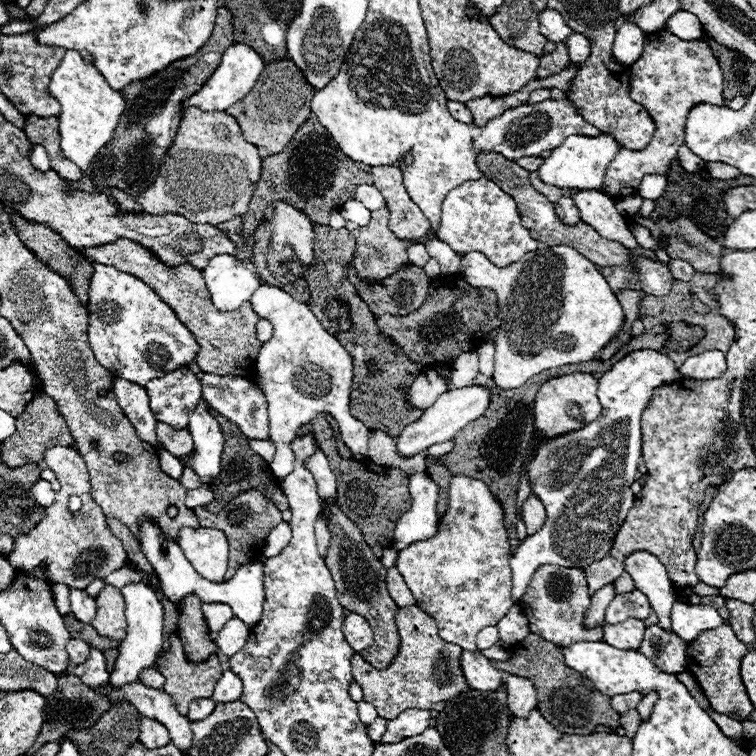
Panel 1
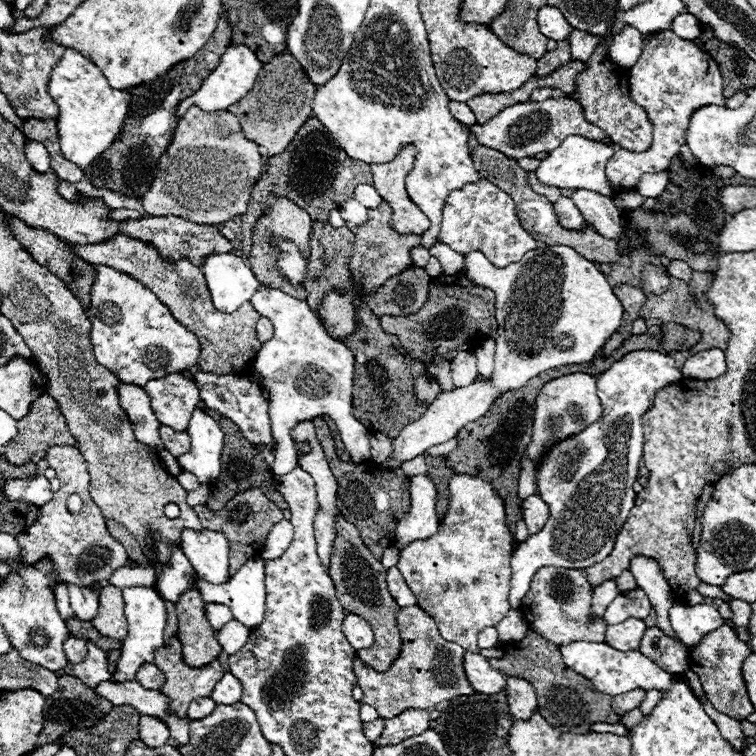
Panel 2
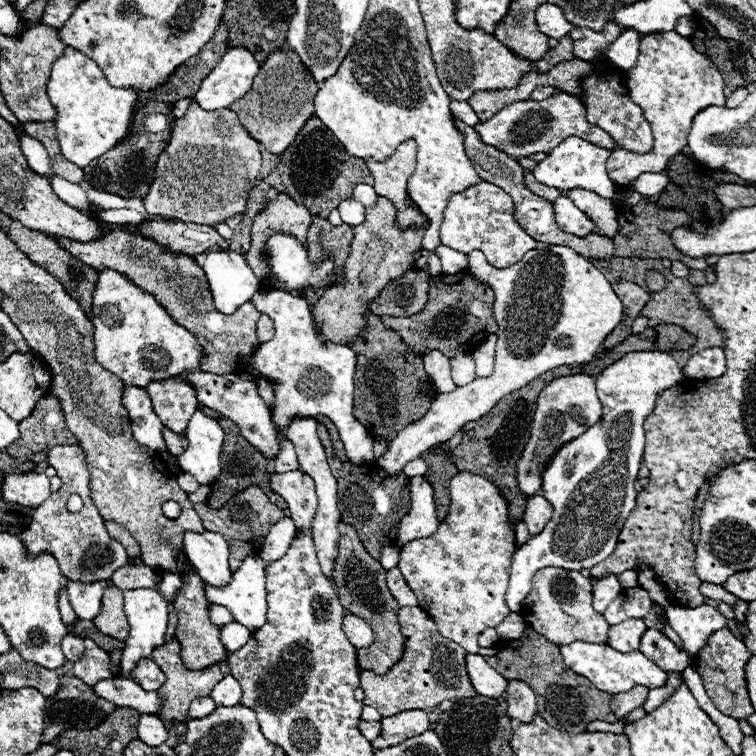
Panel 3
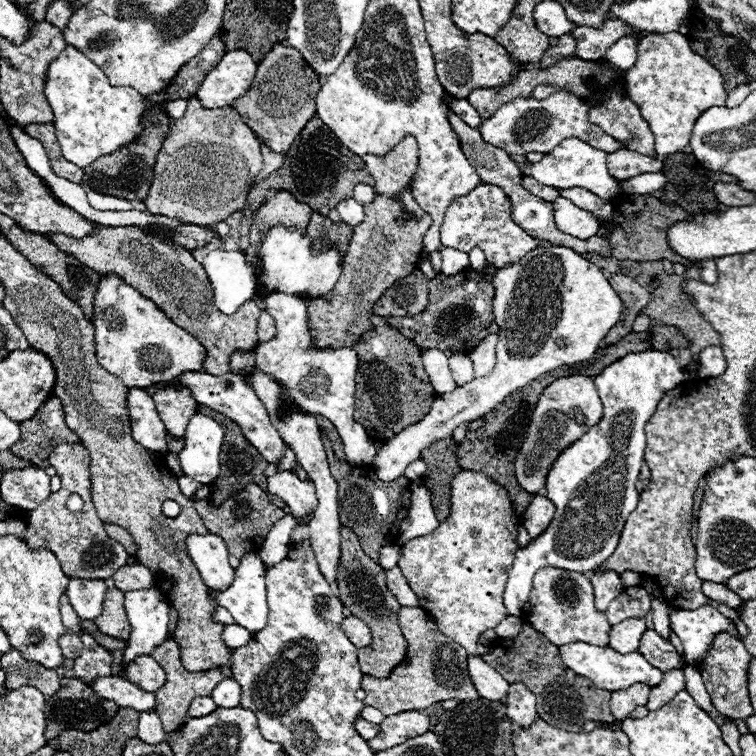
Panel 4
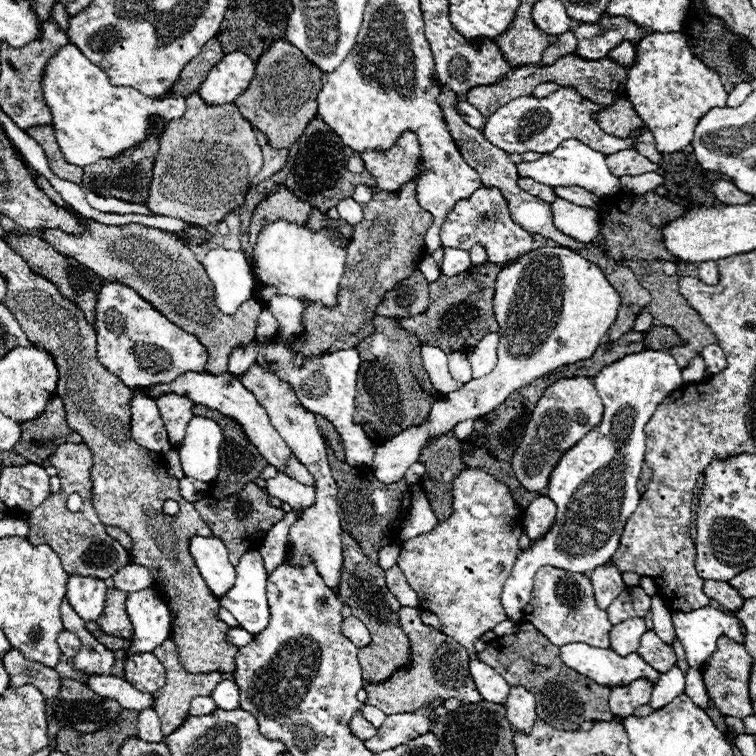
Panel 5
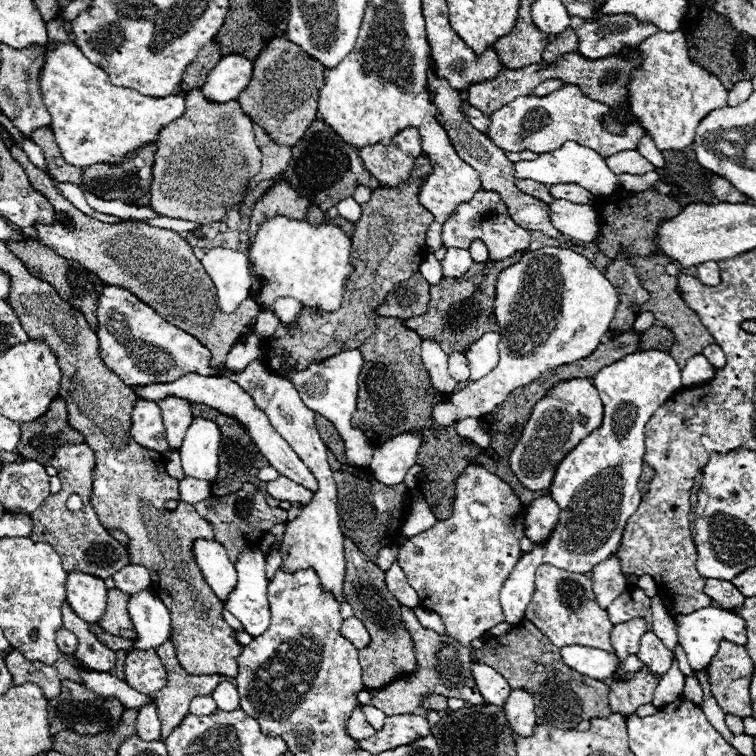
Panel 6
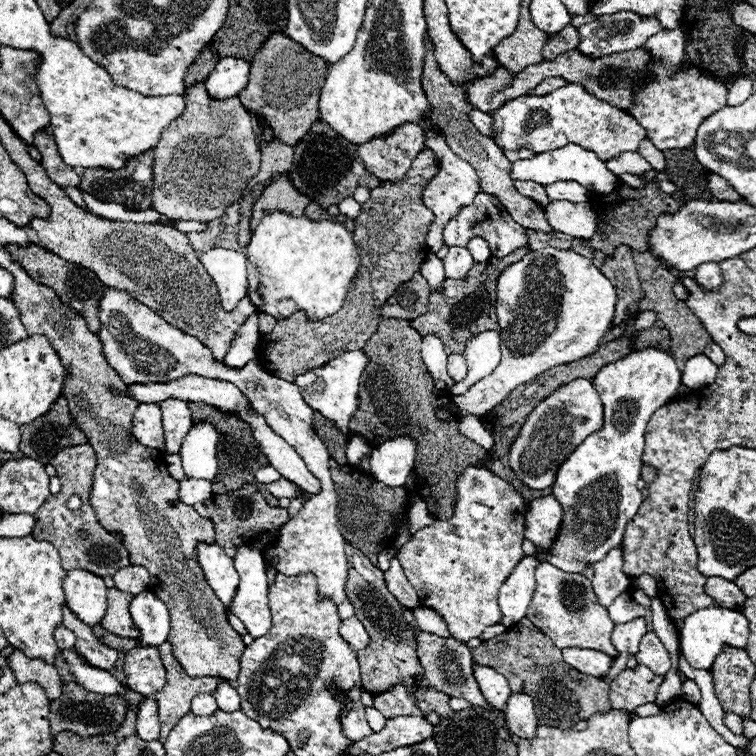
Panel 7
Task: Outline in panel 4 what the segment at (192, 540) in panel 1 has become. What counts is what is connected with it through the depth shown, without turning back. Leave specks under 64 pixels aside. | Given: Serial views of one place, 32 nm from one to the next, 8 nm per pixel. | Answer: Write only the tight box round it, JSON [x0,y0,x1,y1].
[186,534,234,592]

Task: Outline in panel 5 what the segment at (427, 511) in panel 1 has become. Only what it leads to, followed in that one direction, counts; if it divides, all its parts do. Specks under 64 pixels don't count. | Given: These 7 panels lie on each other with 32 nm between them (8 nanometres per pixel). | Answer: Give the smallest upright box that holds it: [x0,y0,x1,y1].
[400,484,438,542]

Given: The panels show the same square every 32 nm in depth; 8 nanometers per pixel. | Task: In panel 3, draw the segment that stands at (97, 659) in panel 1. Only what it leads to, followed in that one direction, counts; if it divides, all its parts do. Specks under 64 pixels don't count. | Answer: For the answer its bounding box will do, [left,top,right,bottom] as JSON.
[74,638,110,686]

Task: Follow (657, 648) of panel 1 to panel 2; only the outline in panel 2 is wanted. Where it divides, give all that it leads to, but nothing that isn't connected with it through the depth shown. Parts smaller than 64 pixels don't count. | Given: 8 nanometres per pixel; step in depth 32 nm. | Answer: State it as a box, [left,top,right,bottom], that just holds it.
[638,628,688,674]

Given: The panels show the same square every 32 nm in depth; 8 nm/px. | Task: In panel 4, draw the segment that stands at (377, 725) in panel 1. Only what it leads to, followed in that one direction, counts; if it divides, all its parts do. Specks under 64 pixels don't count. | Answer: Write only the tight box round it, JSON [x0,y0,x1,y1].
[354,716,380,740]

